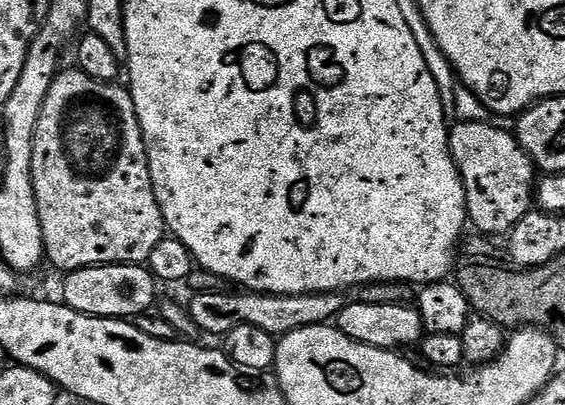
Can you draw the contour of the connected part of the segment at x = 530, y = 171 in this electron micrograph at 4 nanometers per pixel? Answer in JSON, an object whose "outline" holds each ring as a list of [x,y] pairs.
{"outline":[[[492,121],[451,124],[448,144],[452,159],[462,177],[468,206],[468,223],[479,234],[507,236],[508,231],[534,207],[534,188],[538,171],[511,130],[503,131]]]}

